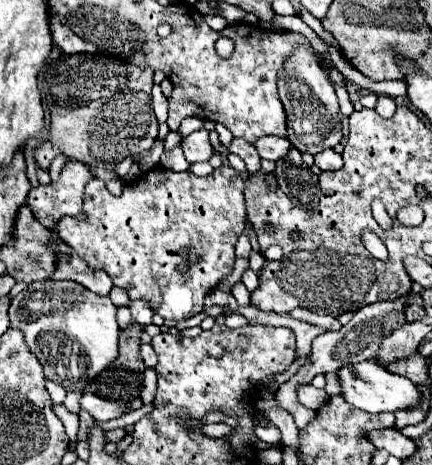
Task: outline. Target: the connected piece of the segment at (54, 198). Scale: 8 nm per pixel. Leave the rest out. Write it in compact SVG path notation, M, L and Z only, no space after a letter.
M68 161L60 173L60 179L50 185L34 187L26 205L34 211L34 217L48 229L58 225L64 215L78 215L84 207L84 187L94 179L90 167L80 161Z

